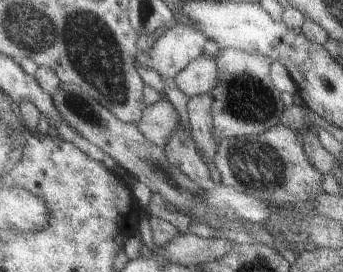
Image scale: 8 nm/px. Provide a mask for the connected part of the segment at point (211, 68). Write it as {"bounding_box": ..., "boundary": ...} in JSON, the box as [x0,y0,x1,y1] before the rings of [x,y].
{"bounding_box":[174,55,217,97],"boundary":[[[200,55],[175,76],[174,82],[181,92],[193,97],[209,93],[217,84],[217,76],[216,60]]]}

